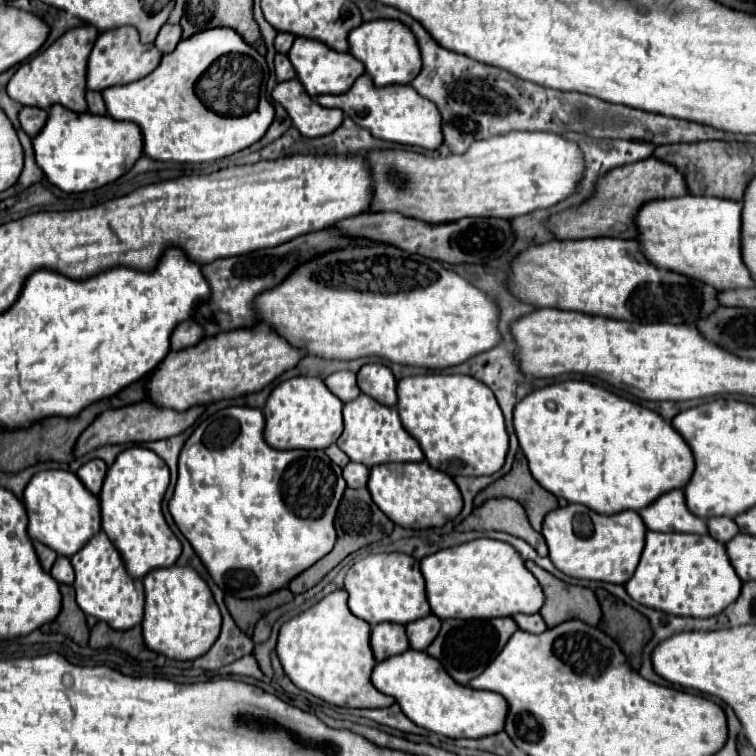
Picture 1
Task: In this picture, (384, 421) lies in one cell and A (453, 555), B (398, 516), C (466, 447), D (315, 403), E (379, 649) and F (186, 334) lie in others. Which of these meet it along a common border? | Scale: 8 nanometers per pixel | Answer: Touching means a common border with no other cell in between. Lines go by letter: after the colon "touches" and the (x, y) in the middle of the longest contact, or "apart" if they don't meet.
A: apart
B: touches (397, 462)
C: touches (409, 433)
D: touches (342, 424)
E: apart
F: apart

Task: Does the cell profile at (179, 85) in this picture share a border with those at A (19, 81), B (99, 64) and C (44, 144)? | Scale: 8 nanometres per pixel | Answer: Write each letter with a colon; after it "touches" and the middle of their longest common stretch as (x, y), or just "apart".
A: touches (86, 100)
B: touches (130, 82)
C: touches (122, 120)

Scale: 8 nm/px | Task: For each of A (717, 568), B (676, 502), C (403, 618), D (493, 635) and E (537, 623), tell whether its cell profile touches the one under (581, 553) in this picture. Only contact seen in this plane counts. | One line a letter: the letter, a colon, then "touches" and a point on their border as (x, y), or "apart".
A: touches (639, 558)
B: touches (643, 520)
C: apart
D: apart
E: apart

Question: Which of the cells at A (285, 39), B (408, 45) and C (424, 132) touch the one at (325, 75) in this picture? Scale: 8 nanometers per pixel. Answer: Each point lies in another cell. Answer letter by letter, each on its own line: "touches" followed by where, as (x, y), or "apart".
A: touches (291, 45)
B: touches (359, 60)
C: touches (342, 92)

